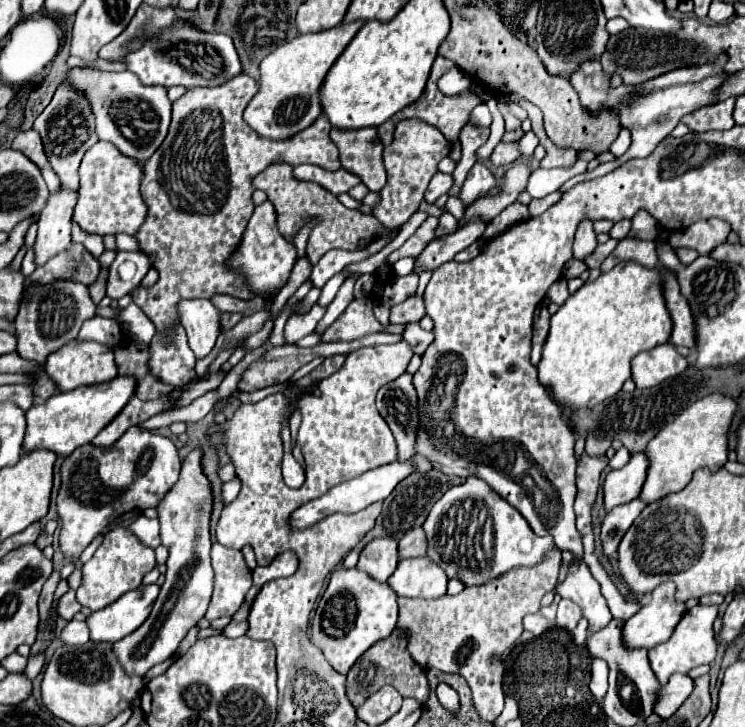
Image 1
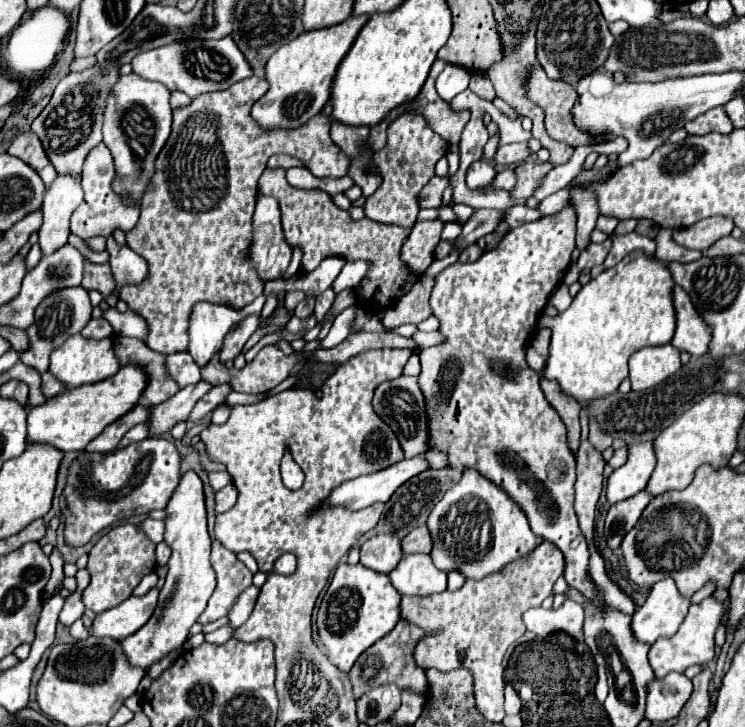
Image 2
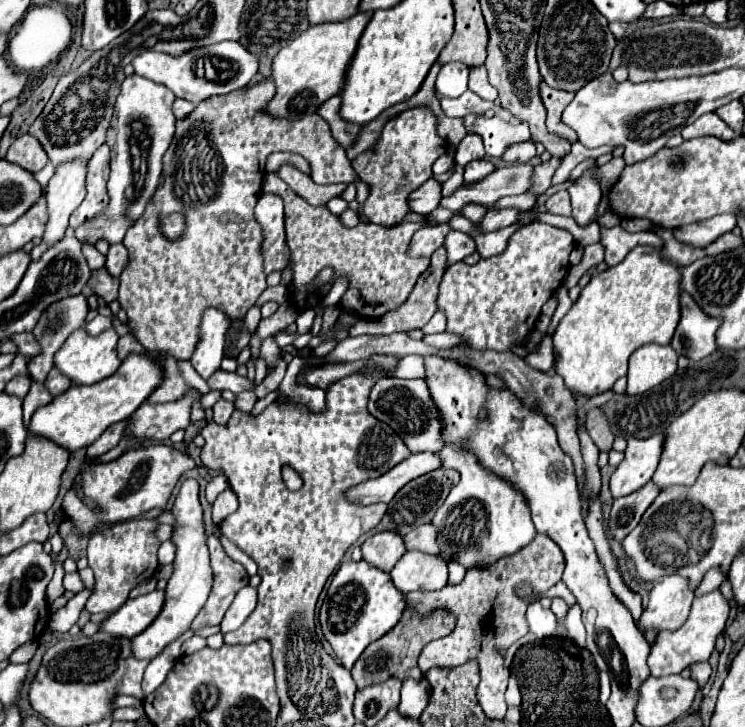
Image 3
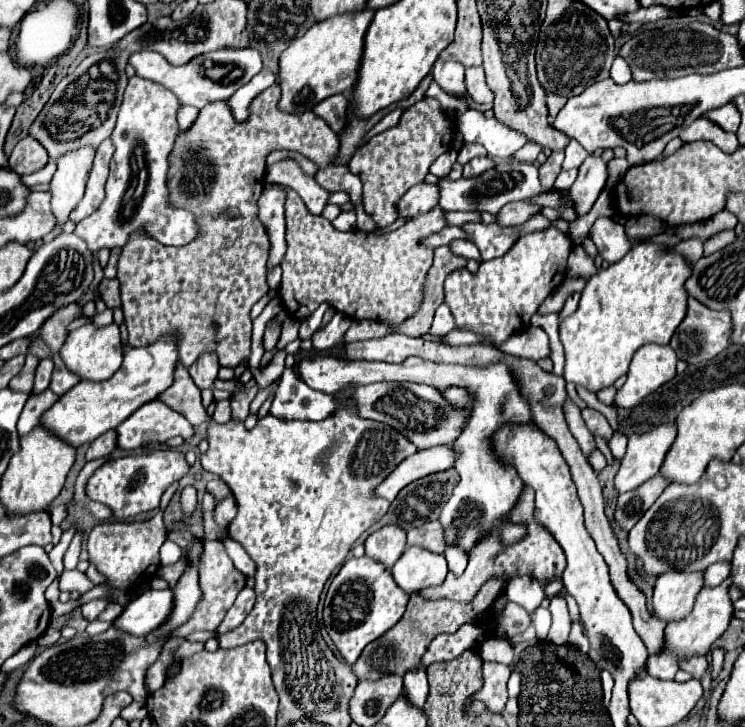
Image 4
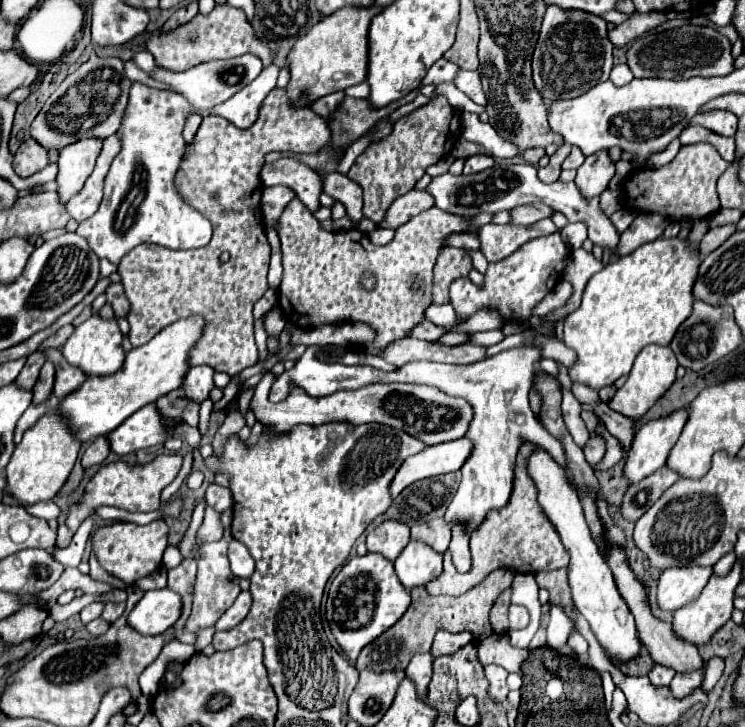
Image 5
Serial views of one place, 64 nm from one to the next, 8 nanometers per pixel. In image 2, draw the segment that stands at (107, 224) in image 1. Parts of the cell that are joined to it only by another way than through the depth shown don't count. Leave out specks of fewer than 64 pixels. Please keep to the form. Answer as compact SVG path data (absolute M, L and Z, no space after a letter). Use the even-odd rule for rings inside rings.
M102 142L90 150L90 154L84 160L82 166L82 190L84 190L84 200L82 204L74 210L72 220L70 220L70 228L72 234L80 236L80 238L92 238L92 236L110 236L114 230L124 230L130 232L138 218L140 218L140 204L132 202L130 206L126 206L126 198L128 196L120 196L112 190L112 182L116 180L116 166L114 166L114 158L108 150L108 146L104 146Z

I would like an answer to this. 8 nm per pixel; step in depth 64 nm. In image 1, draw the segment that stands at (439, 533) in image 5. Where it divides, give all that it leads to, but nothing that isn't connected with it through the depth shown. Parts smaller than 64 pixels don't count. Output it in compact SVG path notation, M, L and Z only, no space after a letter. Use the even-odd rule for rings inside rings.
M408 530L398 540L398 554L400 558L414 558L414 556L426 556L426 536L424 530Z

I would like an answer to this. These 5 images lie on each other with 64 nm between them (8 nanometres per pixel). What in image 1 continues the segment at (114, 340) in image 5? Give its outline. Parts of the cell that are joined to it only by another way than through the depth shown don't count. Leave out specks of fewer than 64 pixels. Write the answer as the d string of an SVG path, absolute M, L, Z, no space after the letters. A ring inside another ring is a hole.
M76 340L62 346L60 350L52 352L46 360L44 370L46 370L48 378L56 384L58 392L68 392L68 390L74 390L78 386L102 384L102 382L108 382L108 380L118 376L118 370L114 364L114 354L110 348L104 348L104 344L96 344L96 342L76 344Z

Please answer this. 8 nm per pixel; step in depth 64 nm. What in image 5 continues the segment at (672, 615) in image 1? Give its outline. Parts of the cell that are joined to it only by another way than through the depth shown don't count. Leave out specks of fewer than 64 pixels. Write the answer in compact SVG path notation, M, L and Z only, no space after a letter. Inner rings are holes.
M670 568L658 578L656 600L660 610L674 612L696 600L706 586L712 568Z

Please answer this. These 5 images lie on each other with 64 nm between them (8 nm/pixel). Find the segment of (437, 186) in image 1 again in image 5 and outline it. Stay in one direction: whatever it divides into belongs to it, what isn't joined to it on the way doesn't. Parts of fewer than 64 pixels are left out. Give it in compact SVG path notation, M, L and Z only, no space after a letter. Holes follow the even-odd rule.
M412 188L410 192L406 192L404 196L394 200L392 208L388 210L388 220L384 220L384 224L378 224L378 226L380 228L398 228L398 226L406 224L410 218L414 218L416 214L420 214L432 206L434 206L434 198L430 192Z

